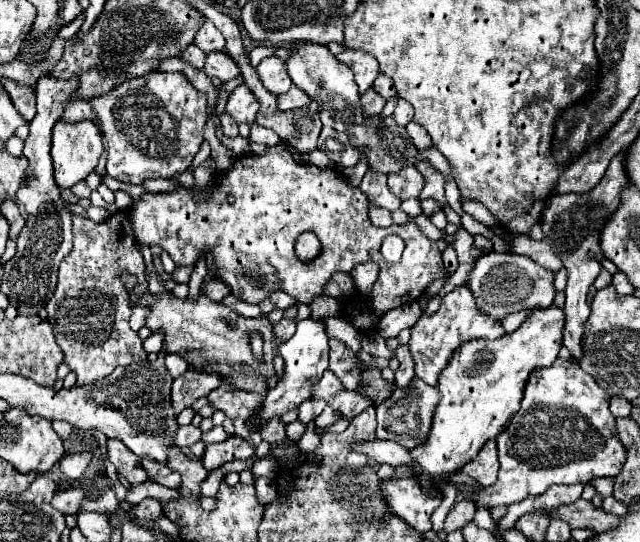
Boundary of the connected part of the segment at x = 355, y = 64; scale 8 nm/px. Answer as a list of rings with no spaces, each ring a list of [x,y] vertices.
[[[344,49],[340,55],[338,55],[338,61],[346,63],[352,73],[354,73],[354,81],[358,85],[358,91],[360,95],[366,93],[374,79],[378,77],[378,61],[366,53],[366,51],[352,51],[352,49]]]

